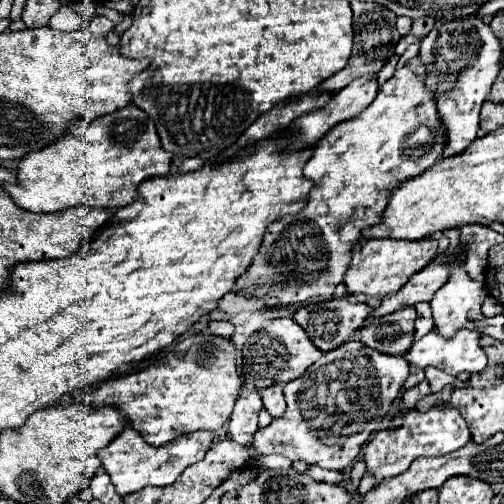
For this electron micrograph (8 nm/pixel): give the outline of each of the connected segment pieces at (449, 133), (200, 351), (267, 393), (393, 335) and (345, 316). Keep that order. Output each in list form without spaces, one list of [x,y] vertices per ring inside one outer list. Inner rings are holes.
[[[465,16],[465,18],[455,18],[455,22],[453,22],[453,18],[451,18],[451,22],[449,20],[437,20],[433,30],[421,42],[419,60],[427,70],[427,84],[425,86],[429,86],[429,90],[433,90],[433,96],[437,102],[437,112],[439,112],[441,124],[445,128],[447,142],[443,148],[443,158],[457,156],[477,138],[481,104],[487,100],[491,84],[493,84],[493,80],[501,68],[501,46],[497,42],[497,38],[493,36],[491,28],[479,18]]]
[[[199,332],[175,344],[157,364],[103,382],[93,394],[85,396],[83,402],[89,406],[117,406],[145,442],[163,446],[189,432],[221,430],[233,412],[239,390],[241,376],[231,340]]]
[[[273,384],[269,388],[263,388],[261,398],[263,398],[263,406],[267,408],[267,412],[273,418],[279,418],[285,412],[285,398],[283,398],[283,386],[281,384]]]
[[[407,306],[367,324],[359,334],[359,340],[383,354],[405,354],[413,344],[413,324],[415,308]]]
[[[341,302],[337,308],[323,308],[323,306],[301,306],[293,320],[303,326],[309,334],[313,344],[327,352],[343,342],[347,342],[355,330],[359,330],[365,318],[373,312],[367,304],[349,304]]]

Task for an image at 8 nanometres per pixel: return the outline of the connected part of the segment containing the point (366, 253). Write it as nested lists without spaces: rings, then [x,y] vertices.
[[[373,238],[369,242],[363,242],[355,248],[353,260],[345,274],[345,286],[349,292],[365,294],[365,296],[387,296],[397,290],[421,268],[425,268],[433,258],[437,256],[437,240],[435,238],[423,238],[417,242],[401,242],[391,238]]]

